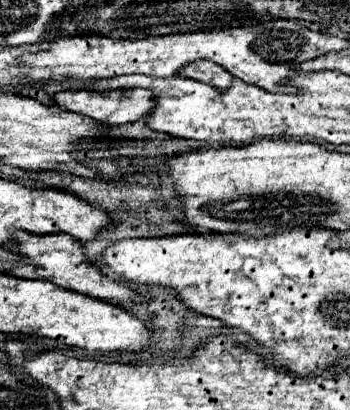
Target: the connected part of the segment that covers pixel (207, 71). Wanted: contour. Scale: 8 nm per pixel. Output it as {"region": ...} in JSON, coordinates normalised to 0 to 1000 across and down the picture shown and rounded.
{"region":[[[563,146],[563,156],[534,156],[529,166],[517,166],[511,180],[523,190],[546,190],[546,195],[597,205],[631,224],[654,220],[660,195],[666,195],[666,185],[643,166],[631,166],[597,146]]]}

